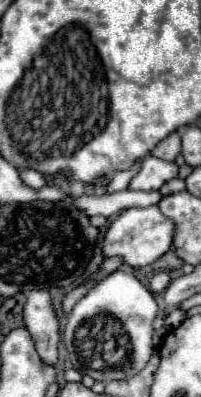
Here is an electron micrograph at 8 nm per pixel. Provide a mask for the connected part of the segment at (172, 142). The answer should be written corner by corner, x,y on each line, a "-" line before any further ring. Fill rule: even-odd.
173,132
171,136
163,138
153,150
151,150
151,156
155,158
161,158
161,160
175,160
175,156
181,152
181,138
177,132

